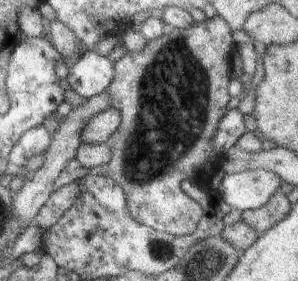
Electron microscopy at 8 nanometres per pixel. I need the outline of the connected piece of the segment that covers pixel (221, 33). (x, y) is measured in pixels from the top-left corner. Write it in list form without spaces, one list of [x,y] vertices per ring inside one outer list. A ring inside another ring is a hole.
[[[220,17],[204,19],[202,23],[195,22],[188,29],[169,28],[162,37],[147,41],[142,51],[126,51],[124,57],[113,62],[114,77],[107,92],[110,95],[110,107],[120,111],[122,123],[106,142],[112,149],[112,159],[107,163],[108,171],[105,177],[116,185],[120,183],[127,200],[127,210],[136,223],[162,233],[184,237],[198,227],[198,222],[203,217],[204,206],[182,191],[181,185],[188,179],[199,178],[204,165],[210,163],[214,157],[212,137],[227,112],[231,98],[228,94],[228,83],[231,80],[234,47],[240,53],[244,76],[251,78],[256,70],[254,41],[250,38],[238,46],[232,40],[231,32],[228,23]]]

